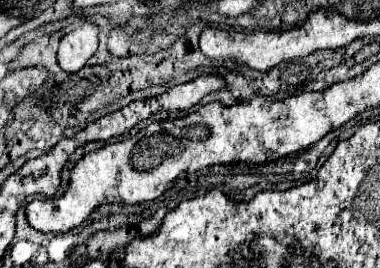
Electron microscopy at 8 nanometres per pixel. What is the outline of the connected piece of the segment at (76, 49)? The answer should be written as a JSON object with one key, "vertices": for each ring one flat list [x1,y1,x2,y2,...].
{"vertices":[[85,21,61,39,57,59,63,71,77,73,87,63,87,59,97,51,97,33,97,25]]}

